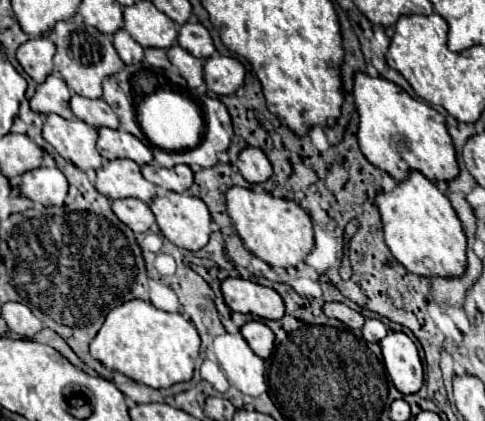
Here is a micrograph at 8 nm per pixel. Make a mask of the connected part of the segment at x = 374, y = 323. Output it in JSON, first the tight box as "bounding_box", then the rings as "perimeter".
{"bounding_box":[362,319,388,343],"perimeter":[[[366,319],[364,327],[362,327],[362,335],[370,343],[380,343],[388,335],[388,329],[380,319]]]}

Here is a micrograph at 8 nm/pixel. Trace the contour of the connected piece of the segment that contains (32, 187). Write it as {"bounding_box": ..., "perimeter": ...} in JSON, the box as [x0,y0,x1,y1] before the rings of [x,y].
{"bounding_box":[20,167,68,207],"perimeter":[[[38,167],[22,175],[20,193],[34,203],[42,203],[44,207],[64,205],[68,193],[68,181],[64,173],[56,167]]]}

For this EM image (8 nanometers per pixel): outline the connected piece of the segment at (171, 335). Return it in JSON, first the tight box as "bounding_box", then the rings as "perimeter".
{"bounding_box":[90,299,200,389],"perimeter":[[[132,299],[112,309],[106,315],[102,329],[90,343],[90,355],[104,367],[152,389],[190,381],[198,353],[200,337],[190,321],[186,321],[180,313],[160,311],[150,301],[142,299]]]}

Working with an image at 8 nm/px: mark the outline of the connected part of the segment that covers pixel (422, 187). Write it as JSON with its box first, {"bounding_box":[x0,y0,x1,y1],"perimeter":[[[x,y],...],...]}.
{"bounding_box":[376,171,466,277],"perimeter":[[[418,171],[400,181],[392,191],[380,191],[376,205],[382,217],[382,231],[392,255],[410,273],[424,277],[458,277],[466,269],[466,235],[446,195]]]}

